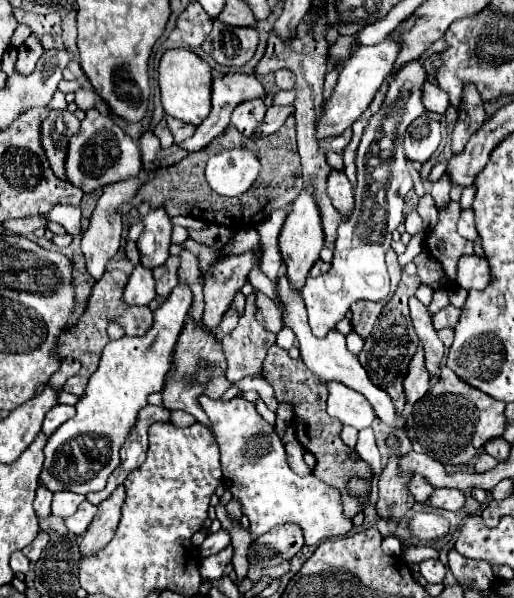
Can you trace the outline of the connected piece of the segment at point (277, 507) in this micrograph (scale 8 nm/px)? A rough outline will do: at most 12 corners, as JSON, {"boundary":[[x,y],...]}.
{"boundary":[[202,395],[222,481],[258,537],[344,537],[340,491],[298,477],[246,399]]}

